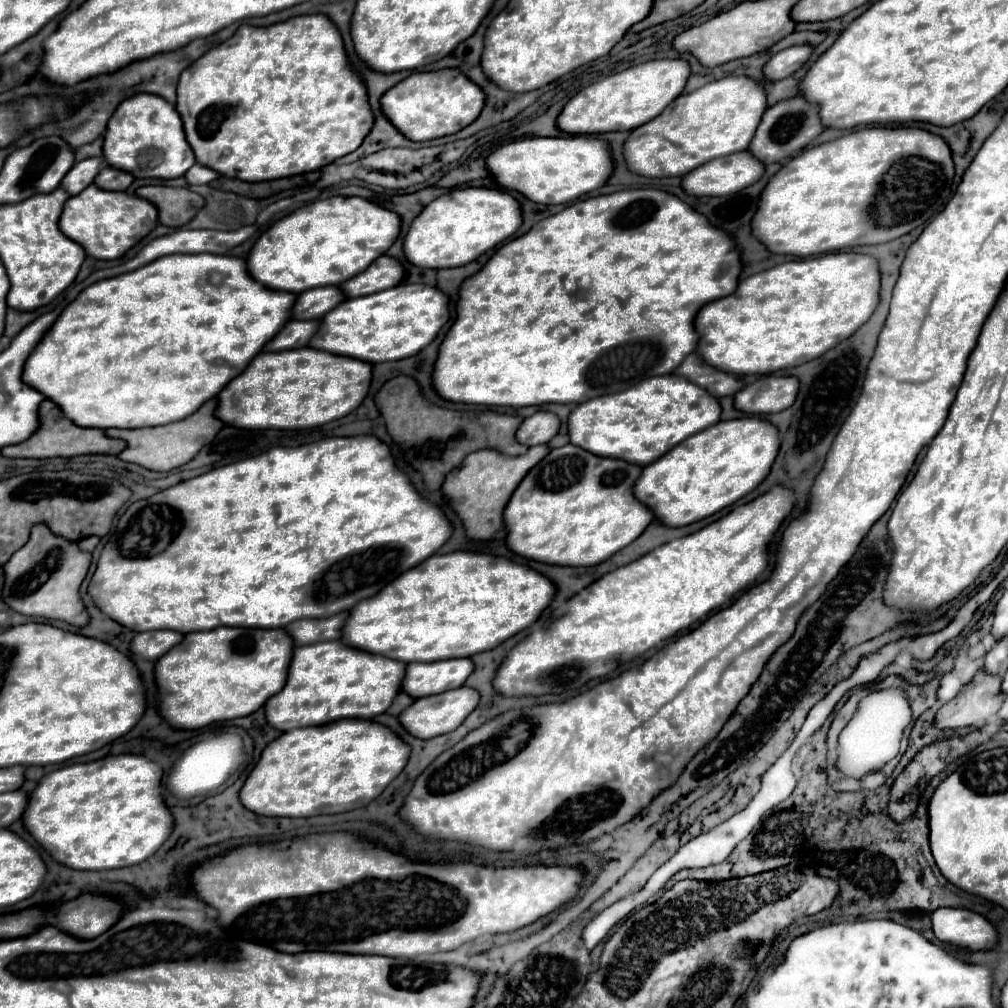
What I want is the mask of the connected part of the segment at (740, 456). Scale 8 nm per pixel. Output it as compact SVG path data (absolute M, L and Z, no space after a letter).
M756 417L720 421L688 437L662 459L646 465L634 483L634 497L666 527L684 527L702 521L736 503L758 487L778 453L778 429Z

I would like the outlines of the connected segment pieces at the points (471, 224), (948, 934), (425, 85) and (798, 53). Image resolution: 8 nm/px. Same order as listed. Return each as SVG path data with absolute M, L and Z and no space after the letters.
M468 187L440 195L410 223L404 237L406 259L424 269L460 267L512 237L522 223L518 201L500 189Z
M936 909L932 913L932 929L940 941L964 949L990 949L996 943L996 929L982 915L968 909Z
M458 69L418 71L386 91L386 97L382 97L382 111L398 125L398 129L402 129L402 133L406 133L406 137L412 141L426 141L458 133L476 121L484 101L484 91Z
M798 45L798 47L784 49L784 51L776 53L774 57L770 57L770 61L764 65L762 73L768 81L784 79L784 77L792 75L796 69L800 69L808 61L808 55L810 55L808 45Z

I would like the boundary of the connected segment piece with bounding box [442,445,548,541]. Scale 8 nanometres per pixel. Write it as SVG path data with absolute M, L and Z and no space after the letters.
M546 445L530 447L526 455L520 457L506 457L500 455L492 449L482 449L476 453L470 453L458 469L452 469L444 483L442 483L442 493L450 507L458 513L466 537L474 541L490 541L490 539L504 539L504 523L502 523L502 513L504 507L516 489L516 485L522 481L522 477L548 453Z

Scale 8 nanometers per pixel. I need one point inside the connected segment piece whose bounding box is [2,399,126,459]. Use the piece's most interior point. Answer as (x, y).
(56, 436)

